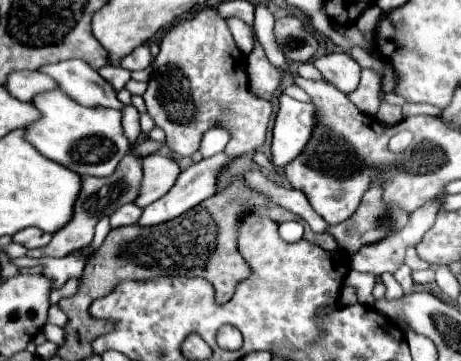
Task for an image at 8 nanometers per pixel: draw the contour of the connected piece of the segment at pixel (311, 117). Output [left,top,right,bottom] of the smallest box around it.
[273,94,317,168]

